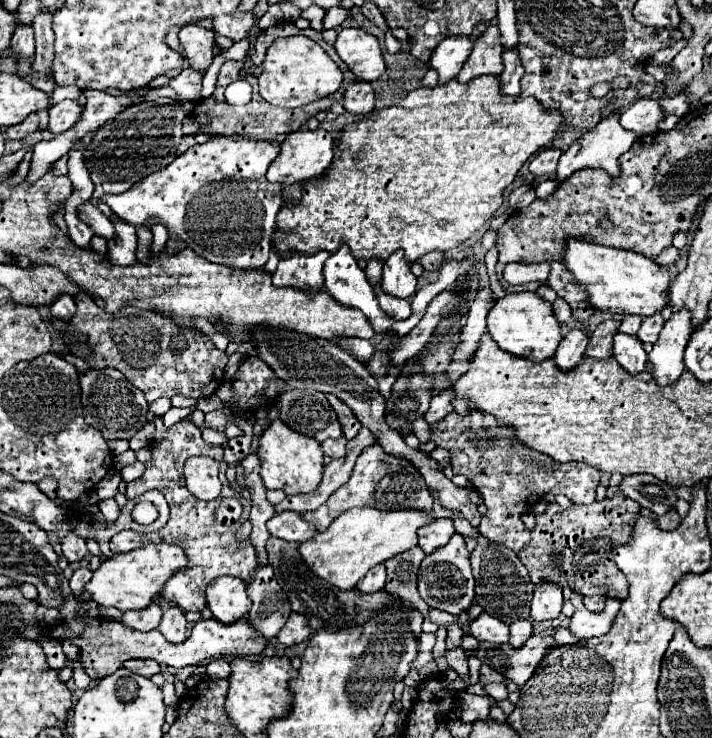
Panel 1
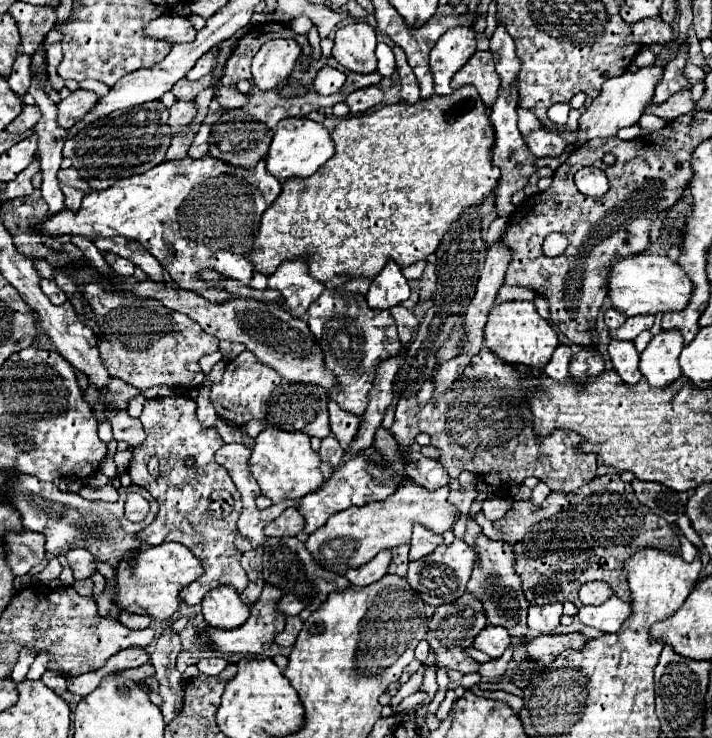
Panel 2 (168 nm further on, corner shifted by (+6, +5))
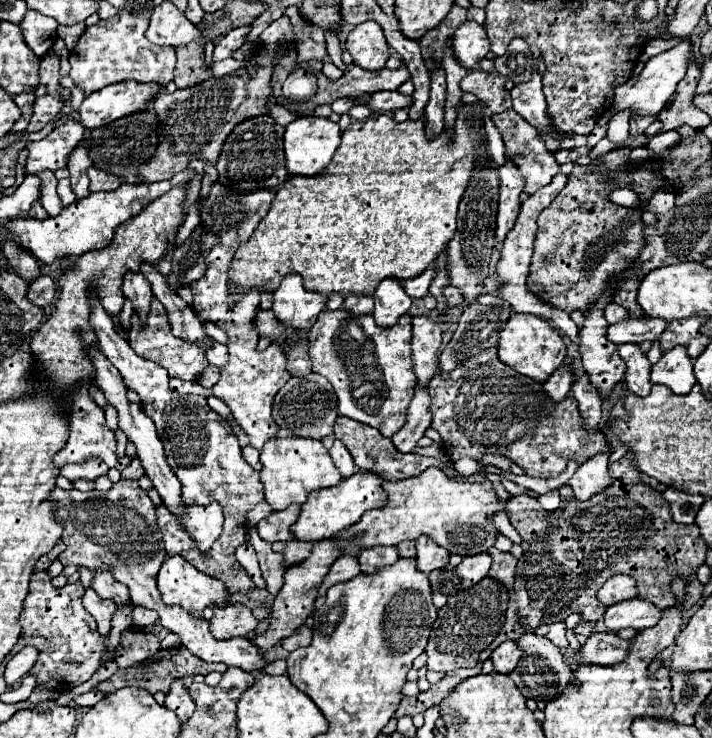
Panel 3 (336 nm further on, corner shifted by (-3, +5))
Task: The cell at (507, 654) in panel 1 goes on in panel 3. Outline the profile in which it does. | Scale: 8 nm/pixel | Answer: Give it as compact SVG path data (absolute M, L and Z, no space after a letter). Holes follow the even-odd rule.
M592 633L576 655L574 663L596 663L596 665L614 665L622 661L628 653L630 641L618 639L614 633Z

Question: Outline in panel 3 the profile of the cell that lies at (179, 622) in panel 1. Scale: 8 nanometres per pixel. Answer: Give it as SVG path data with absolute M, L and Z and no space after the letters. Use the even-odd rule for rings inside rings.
M176 677L172 681L172 687L170 687L170 693L166 695L166 703L164 703L170 711L174 711L180 721L188 721L194 713L194 701L188 693L188 687L184 685L184 679L182 677Z

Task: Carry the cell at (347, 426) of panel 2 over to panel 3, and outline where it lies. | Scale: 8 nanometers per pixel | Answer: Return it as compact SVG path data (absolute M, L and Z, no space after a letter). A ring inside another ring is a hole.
M338 417L336 419L336 425L334 425L334 435L336 435L336 439L340 439L348 447L350 455L354 457L356 467L360 467L364 471L372 471L372 473L380 475L386 481L406 479L406 477L412 477L414 473L420 473L420 471L424 471L428 467L452 465L452 461L446 455L442 455L440 459L430 459L430 457L422 457L422 455L416 455L416 453L402 455L398 449L394 449L392 439L382 437L382 433L378 433L378 429L374 429L370 425L362 425L360 421L354 421L354 419Z

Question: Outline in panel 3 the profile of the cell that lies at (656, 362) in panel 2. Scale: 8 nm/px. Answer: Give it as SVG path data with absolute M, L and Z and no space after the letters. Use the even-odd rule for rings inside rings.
M682 345L664 351L658 363L652 367L650 375L652 375L652 383L666 385L678 395L690 393L690 389L696 383L696 377L692 373L692 359L688 357Z

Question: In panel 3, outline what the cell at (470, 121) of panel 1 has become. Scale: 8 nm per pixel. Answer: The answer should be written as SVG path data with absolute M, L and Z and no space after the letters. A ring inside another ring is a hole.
M470 69L468 75L460 81L460 87L462 91L468 91L472 95L476 95L480 101L476 103L462 103L458 105L458 117L454 121L454 127L452 129L444 129L440 135L436 137L428 137L424 131L424 119L416 119L416 121L402 121L402 123L396 123L390 115L386 113L376 113L364 121L354 121L346 127L344 135L342 135L342 143L338 147L338 153L334 155L334 161L330 163L330 169L326 169L326 173L318 173L318 177L288 177L286 183L282 187L278 187L278 197L274 197L274 205L270 207L270 213L260 221L258 229L254 231L254 237L250 237L250 241L242 243L232 259L232 267L230 267L230 279L232 283L238 285L238 293L244 293L252 287L266 287L268 291L276 291L280 281L288 275L288 273L300 273L304 277L304 285L306 289L310 291L320 291L320 293L328 293L330 291L338 291L338 293L366 293L366 295L372 295L374 289L378 287L378 283L386 277L396 277L396 279L410 279L410 277L416 277L420 275L428 265L432 265L438 255L444 251L444 247L448 245L450 237L454 235L454 227L456 227L456 213L458 213L458 205L462 201L462 195L468 187L468 181L476 169L478 163L482 163L482 153L486 149L486 139L484 139L484 127L482 127L482 109L486 103L486 107L492 111L492 113L502 113L506 109L510 109L510 91L504 87L508 81L508 77L500 75L500 73L488 73L488 71L482 71L482 69Z

